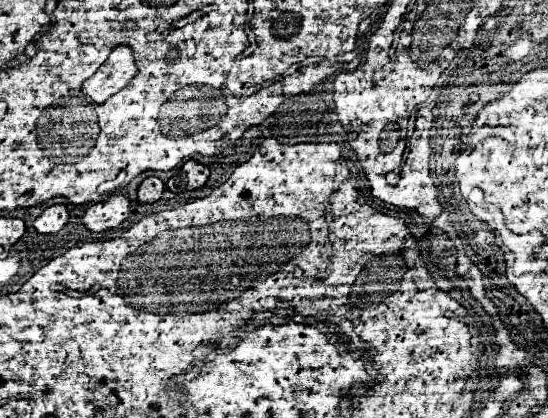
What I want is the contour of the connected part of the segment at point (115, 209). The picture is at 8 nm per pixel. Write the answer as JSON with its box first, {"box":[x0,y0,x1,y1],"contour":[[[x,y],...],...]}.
{"box":[83,194,131,232],"contour":[[[111,194],[107,196],[107,200],[97,202],[91,208],[87,208],[83,222],[89,230],[103,232],[127,220],[129,212],[131,212],[131,200],[125,198],[123,194]]]}

